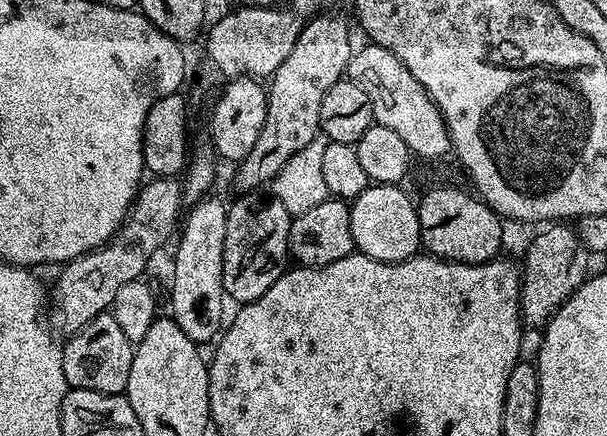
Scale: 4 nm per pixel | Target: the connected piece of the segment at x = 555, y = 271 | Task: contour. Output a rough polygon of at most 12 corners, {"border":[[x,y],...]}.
{"border":[[552,222],[528,244],[523,323],[543,326],[589,275],[575,227]]}

